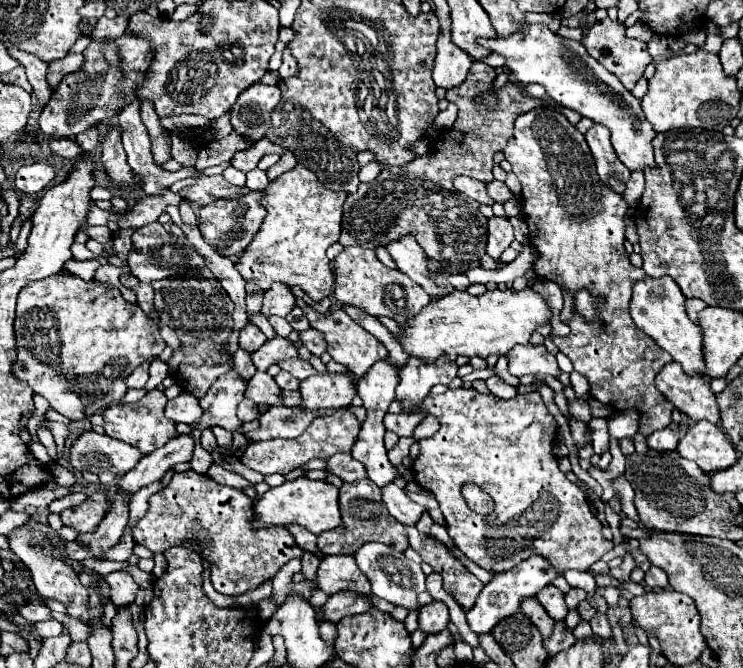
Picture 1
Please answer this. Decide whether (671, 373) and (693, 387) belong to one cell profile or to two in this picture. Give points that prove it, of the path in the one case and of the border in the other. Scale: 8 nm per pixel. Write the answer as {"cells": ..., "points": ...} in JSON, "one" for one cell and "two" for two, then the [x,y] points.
{"cells":"one","points":[[690,388]]}

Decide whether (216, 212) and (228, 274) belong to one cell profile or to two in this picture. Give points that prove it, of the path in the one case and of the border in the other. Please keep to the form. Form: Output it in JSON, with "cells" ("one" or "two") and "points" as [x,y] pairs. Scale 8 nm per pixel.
{"cells":"two","points":[[198,227],[207,245],[210,245],[222,256],[236,260]]}

